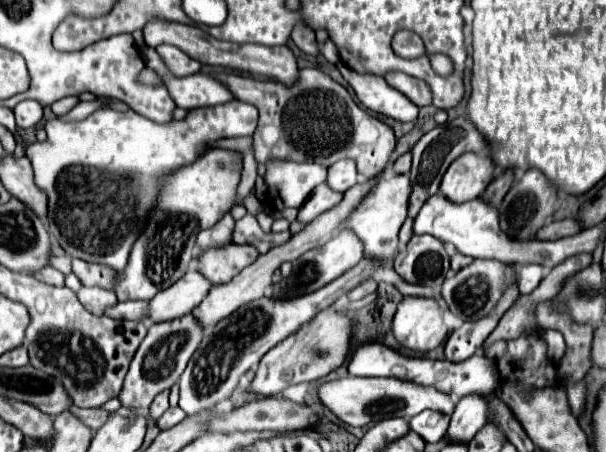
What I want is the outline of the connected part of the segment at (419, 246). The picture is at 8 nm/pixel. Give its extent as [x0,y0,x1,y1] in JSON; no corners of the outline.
[395,234,449,290]

